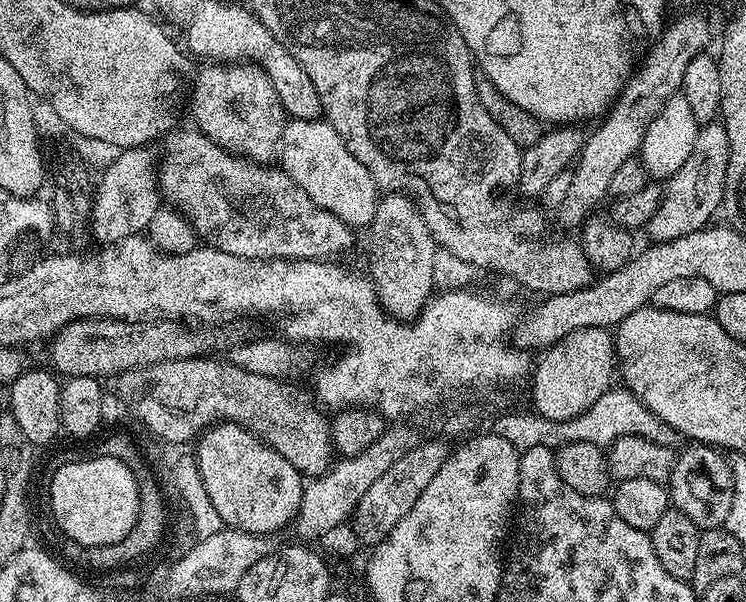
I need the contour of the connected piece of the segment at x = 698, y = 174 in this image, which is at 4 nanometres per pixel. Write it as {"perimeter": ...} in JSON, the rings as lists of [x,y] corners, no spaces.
{"perimeter":[[[704,122],[696,129],[694,150],[690,158],[678,166],[673,176],[667,177],[662,188],[660,205],[654,210],[646,229],[649,241],[661,244],[682,234],[694,234],[699,228],[709,227],[712,215],[721,211],[726,186],[726,166],[730,162],[730,142],[726,138],[723,123]]]}

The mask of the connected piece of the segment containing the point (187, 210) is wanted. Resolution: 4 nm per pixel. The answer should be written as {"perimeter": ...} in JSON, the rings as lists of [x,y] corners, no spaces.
{"perimeter":[[[182,128],[167,133],[162,140],[164,160],[162,156],[158,168],[160,195],[189,220],[197,237],[207,247],[247,260],[326,260],[339,257],[336,256],[339,252],[351,246],[354,229],[342,222],[342,218],[334,218],[330,210],[322,210],[322,206],[318,206],[318,202],[314,202],[314,198],[310,198],[283,168],[236,156],[199,130]]]}

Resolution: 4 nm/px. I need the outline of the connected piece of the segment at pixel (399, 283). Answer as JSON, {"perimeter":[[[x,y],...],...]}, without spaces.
{"perimeter":[[[384,194],[376,201],[374,218],[366,229],[368,235],[367,275],[376,287],[380,307],[395,320],[412,322],[419,317],[433,293],[438,245],[430,234],[415,200],[403,194]]]}

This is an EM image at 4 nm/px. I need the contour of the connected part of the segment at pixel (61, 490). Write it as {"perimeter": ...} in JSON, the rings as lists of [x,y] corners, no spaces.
{"perimeter":[[[95,456],[82,462],[61,464],[48,488],[48,504],[56,524],[72,544],[101,548],[122,542],[138,518],[138,486],[134,474],[118,458]]]}

